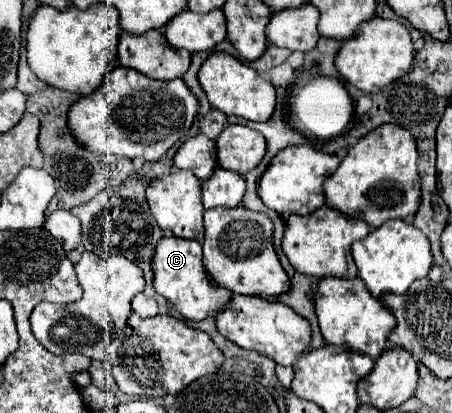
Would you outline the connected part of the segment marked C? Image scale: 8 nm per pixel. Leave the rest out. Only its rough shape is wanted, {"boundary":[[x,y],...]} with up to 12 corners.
{"boundary":[[166,234],[156,246],[156,292],[188,320],[232,298],[210,280],[202,246]]}

